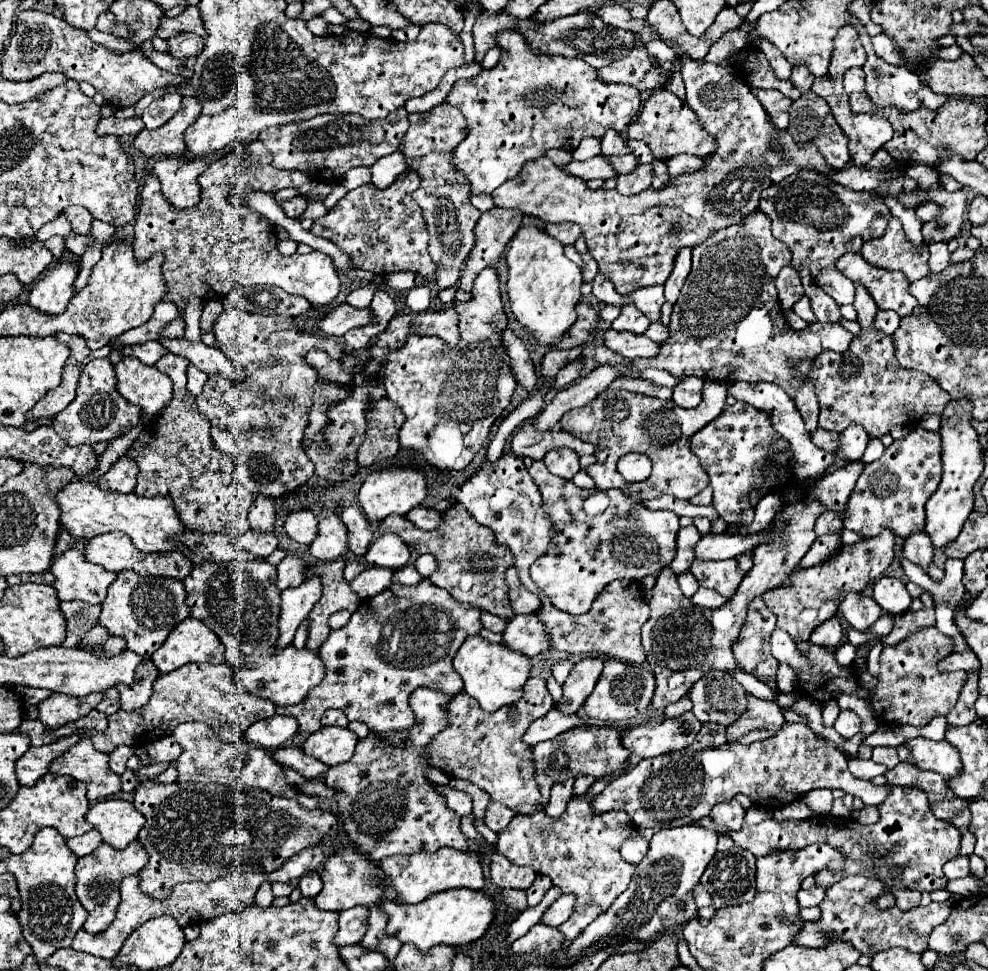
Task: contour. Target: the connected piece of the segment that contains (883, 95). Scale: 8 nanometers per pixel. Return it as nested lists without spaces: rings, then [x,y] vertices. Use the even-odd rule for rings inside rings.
[[[859,23],[859,35],[861,35],[861,43],[867,51],[867,63],[863,65],[863,71],[865,71],[865,81],[867,81],[867,95],[871,97],[871,101],[877,105],[877,107],[897,107],[899,111],[915,111],[915,109],[921,109],[921,107],[927,107],[927,109],[937,109],[941,107],[947,97],[943,95],[937,95],[933,93],[921,79],[917,73],[911,73],[911,69],[907,67],[893,67],[889,63],[885,63],[881,57],[875,55],[873,47],[871,47],[871,37],[867,35],[867,29]]]

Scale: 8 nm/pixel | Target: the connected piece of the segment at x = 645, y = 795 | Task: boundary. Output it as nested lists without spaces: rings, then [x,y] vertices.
[[[785,723],[779,733],[765,741],[757,741],[753,745],[739,745],[739,743],[725,743],[717,749],[703,749],[703,751],[671,751],[665,755],[659,755],[655,759],[643,759],[639,765],[635,765],[631,771],[621,773],[621,777],[613,779],[603,793],[599,793],[593,801],[593,813],[603,815],[607,811],[625,811],[631,821],[637,827],[651,827],[655,831],[667,829],[667,827],[683,827],[693,821],[699,821],[701,817],[707,817],[715,803],[729,801],[737,793],[747,795],[755,807],[767,807],[777,809],[785,807],[797,799],[801,799],[811,789],[843,789],[845,793],[859,797],[865,805],[881,805],[887,795],[891,793],[891,787],[877,787],[871,781],[861,781],[853,777],[847,769],[847,757],[841,749],[837,749],[833,743],[817,737],[805,723]]]

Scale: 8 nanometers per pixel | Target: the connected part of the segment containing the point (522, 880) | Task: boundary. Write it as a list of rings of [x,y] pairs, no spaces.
[[[493,853],[491,879],[501,889],[529,889],[537,873],[531,867],[517,867],[501,853]]]

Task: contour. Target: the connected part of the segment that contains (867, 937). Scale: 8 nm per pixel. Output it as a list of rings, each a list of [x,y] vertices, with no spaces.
[[[863,875],[845,877],[827,891],[827,897],[819,905],[823,911],[821,919],[817,923],[803,923],[803,929],[795,937],[795,943],[805,947],[823,947],[831,939],[843,939],[853,943],[853,947],[865,955],[875,955],[889,947],[905,947],[913,953],[923,953],[935,925],[947,921],[953,909],[953,899],[947,899],[943,903],[929,903],[927,907],[909,911],[901,911],[897,905],[889,909],[877,909],[873,901],[877,901],[885,891],[887,887],[879,879],[867,879]]]

